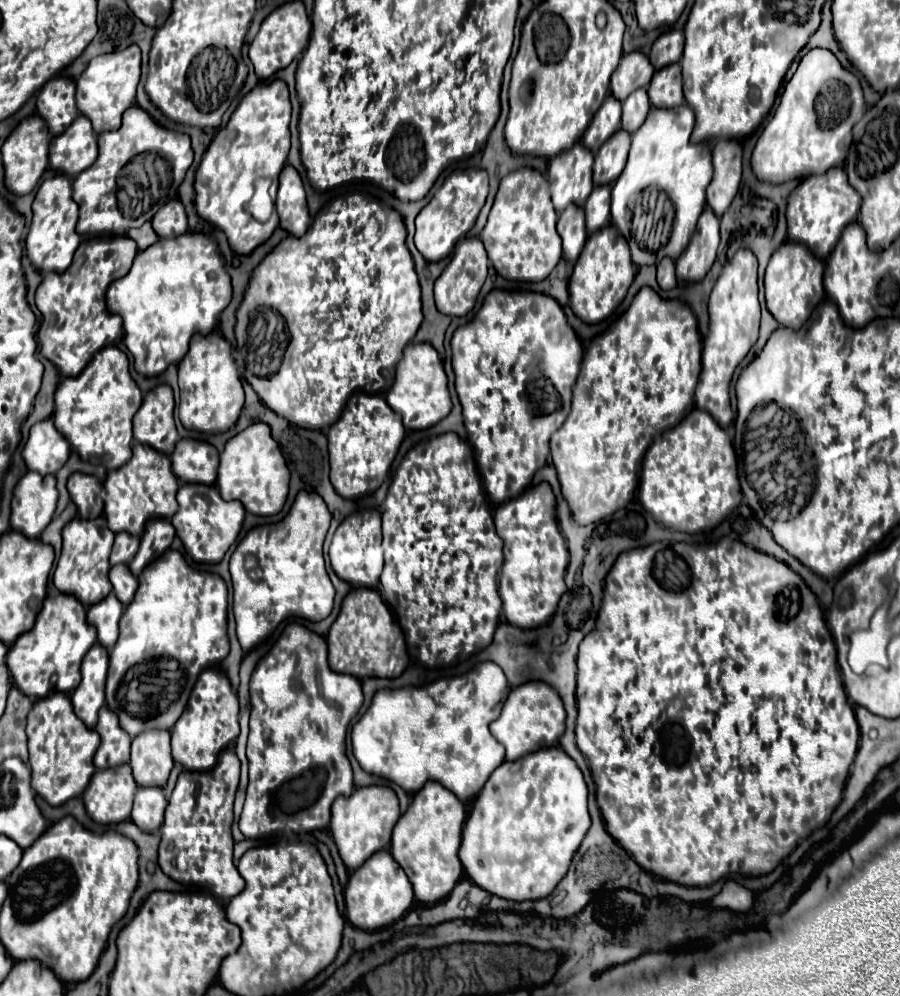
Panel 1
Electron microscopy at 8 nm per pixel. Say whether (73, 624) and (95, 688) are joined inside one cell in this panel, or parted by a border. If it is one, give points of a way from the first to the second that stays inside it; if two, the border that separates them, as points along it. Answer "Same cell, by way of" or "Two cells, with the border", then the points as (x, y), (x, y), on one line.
Two cells, with the border (69, 694), (75, 691), (75, 688), (80, 684), (81, 662), (85, 654), (98, 643)

